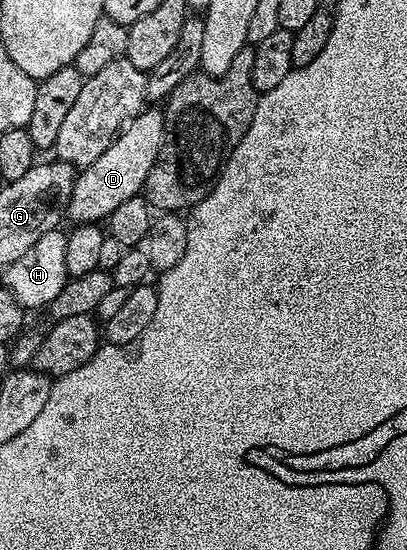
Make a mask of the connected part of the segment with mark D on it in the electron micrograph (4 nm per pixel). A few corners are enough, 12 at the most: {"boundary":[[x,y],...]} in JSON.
{"boundary":[[137,113],[75,176],[66,217],[102,223],[146,188],[166,115]]}

